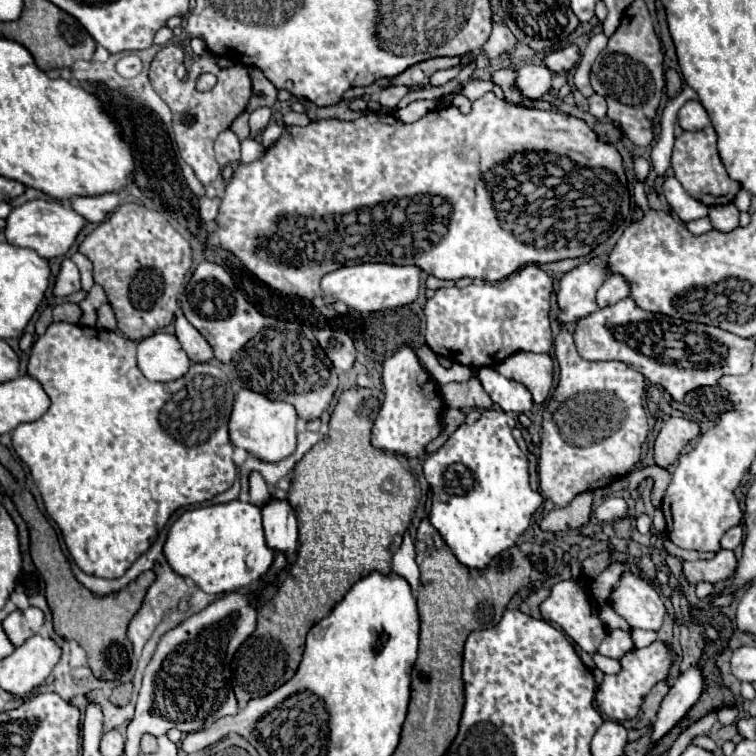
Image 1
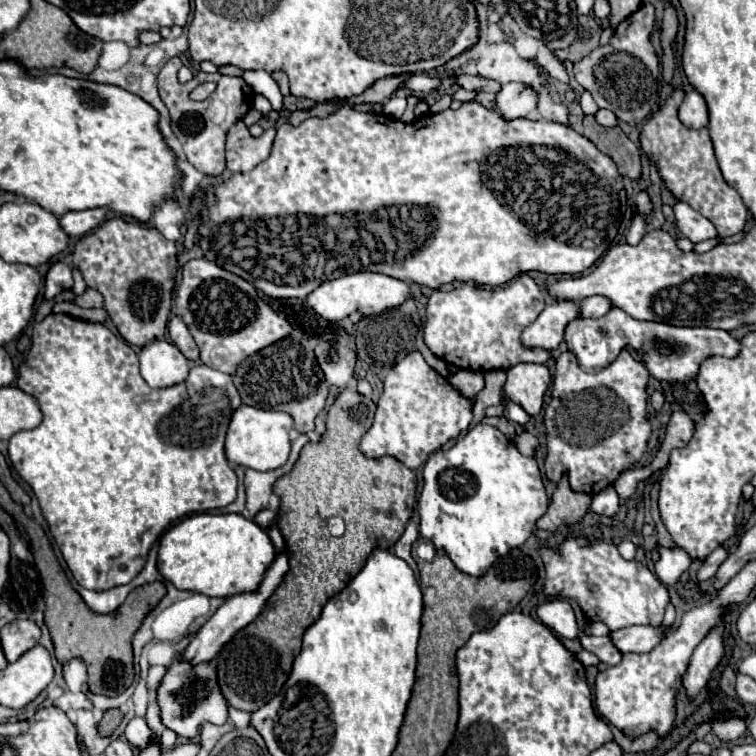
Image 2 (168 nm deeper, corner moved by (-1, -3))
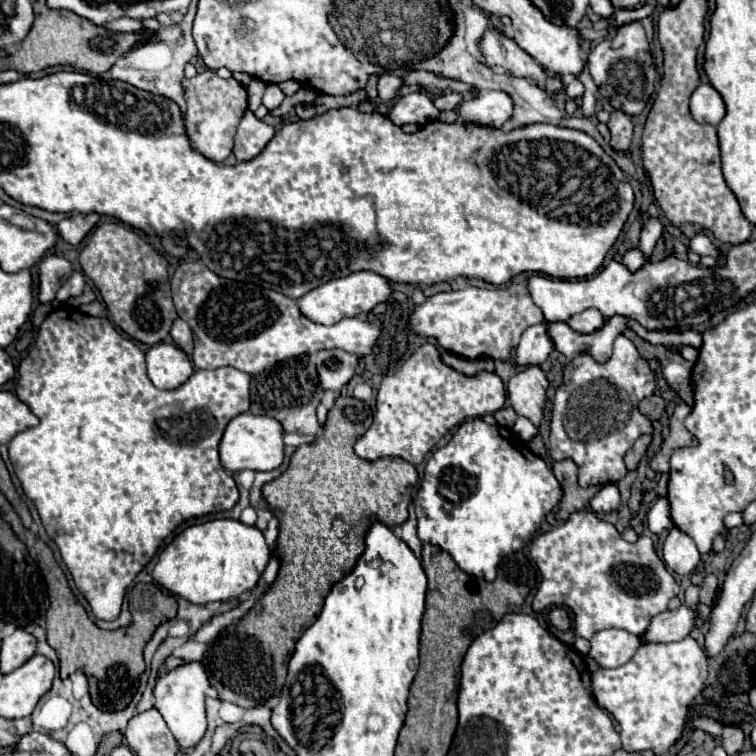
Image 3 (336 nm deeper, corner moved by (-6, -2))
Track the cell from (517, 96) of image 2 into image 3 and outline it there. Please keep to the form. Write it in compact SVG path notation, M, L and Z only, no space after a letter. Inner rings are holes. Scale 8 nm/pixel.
M488 90L470 98L458 106L462 122L476 122L492 128L502 128L512 118L514 102L512 96L504 90Z

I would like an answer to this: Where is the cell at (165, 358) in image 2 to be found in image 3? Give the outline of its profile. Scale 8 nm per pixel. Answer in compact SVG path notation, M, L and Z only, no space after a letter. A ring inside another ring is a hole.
M154 344L146 352L148 378L160 390L174 390L192 376L190 358L174 344Z

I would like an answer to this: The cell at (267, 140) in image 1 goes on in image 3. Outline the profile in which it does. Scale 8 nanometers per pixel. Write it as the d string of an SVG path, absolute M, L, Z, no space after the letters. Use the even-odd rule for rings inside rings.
M246 110L246 114L240 120L236 138L234 138L234 156L238 162L248 162L256 158L266 144L272 140L274 128L268 126L266 122L258 120L254 112Z

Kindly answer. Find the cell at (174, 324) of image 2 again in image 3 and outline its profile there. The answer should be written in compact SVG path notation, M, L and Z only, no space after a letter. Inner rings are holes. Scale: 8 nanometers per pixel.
M176 318L174 324L172 324L172 332L170 332L170 334L172 334L174 342L190 356L192 350L194 350L194 338L192 338L190 326L188 326L182 318Z

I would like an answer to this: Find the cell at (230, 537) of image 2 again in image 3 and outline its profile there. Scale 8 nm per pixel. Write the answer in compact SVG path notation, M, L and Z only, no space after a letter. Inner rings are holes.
M220 518L188 526L184 532L180 532L160 554L152 576L168 592L178 594L194 604L214 600L226 602L250 592L258 584L268 560L268 544L256 526L246 526L240 520Z

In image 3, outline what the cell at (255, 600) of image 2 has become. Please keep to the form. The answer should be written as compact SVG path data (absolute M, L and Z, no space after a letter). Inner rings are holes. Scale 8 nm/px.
M198 660L186 662L182 666L176 666L174 670L166 672L154 688L156 708L160 710L162 718L166 720L170 732L178 740L180 746L196 746L200 738L206 732L206 712L204 712L204 692L210 686L208 674L204 670L204 664Z

